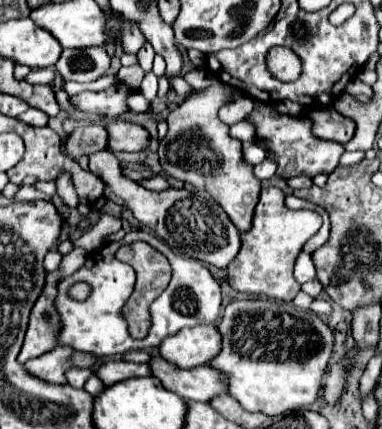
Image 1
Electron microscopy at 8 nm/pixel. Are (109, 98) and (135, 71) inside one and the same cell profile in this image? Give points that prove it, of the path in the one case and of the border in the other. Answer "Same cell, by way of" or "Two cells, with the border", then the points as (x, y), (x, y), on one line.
Two cells, with the border (118, 81), (122, 81), (122, 83), (128, 84), (129, 86), (132, 86), (134, 87), (134, 89), (137, 90)

